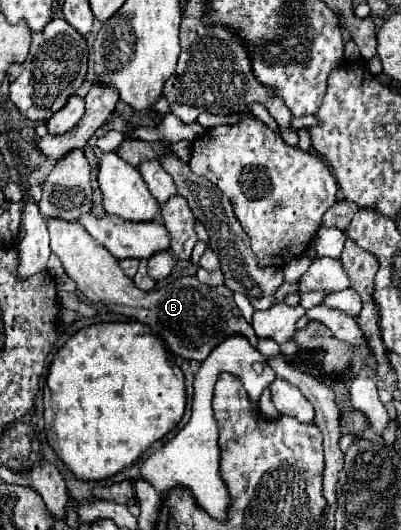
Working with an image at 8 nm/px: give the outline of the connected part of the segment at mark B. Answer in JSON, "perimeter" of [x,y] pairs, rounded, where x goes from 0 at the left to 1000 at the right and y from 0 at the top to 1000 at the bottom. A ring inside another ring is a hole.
{"perimeter":[[[122,411],[117,430],[127,438],[127,475],[152,491],[167,521],[187,528],[192,543],[227,570],[252,570],[292,592],[312,592],[342,600],[352,611],[367,611],[382,630],[406,642],[426,672],[501,683],[566,630],[606,630],[636,653],[641,634],[626,611],[601,596],[591,574],[576,570],[576,547],[561,536],[526,543],[501,536],[486,521],[456,521],[397,540],[397,547],[357,551],[307,517],[292,487],[282,487],[282,479],[272,479],[257,464],[242,464],[197,419]]]}

